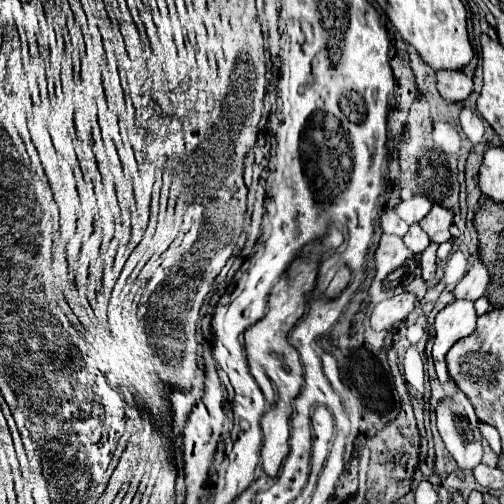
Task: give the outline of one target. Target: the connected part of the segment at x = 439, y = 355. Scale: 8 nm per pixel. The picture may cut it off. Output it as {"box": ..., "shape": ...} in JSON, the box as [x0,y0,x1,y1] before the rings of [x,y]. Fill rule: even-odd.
{"box":[433,300,475,384],"shape":[[[455,300],[453,304],[445,306],[437,318],[435,318],[435,344],[433,344],[433,360],[437,368],[439,382],[445,384],[449,382],[449,372],[447,372],[447,362],[445,356],[449,348],[459,340],[469,336],[475,330],[475,308],[473,302],[469,300]]]}

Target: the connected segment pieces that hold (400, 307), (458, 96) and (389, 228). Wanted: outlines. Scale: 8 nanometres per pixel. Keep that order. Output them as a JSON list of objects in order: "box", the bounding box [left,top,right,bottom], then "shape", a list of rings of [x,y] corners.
[{"box":[371,292,415,330],"shape":[[[409,292],[383,300],[375,306],[375,310],[371,314],[371,328],[389,330],[395,322],[401,322],[403,318],[407,318],[413,308],[415,308],[415,296]]]},{"box":[437,72,473,102],"shape":[[[437,72],[437,88],[447,102],[463,102],[473,92],[473,80],[463,72]]]},{"box":[381,210,409,236],"shape":[[[389,210],[381,216],[381,228],[385,234],[395,234],[395,236],[405,236],[409,230],[409,226],[393,210]]]}]

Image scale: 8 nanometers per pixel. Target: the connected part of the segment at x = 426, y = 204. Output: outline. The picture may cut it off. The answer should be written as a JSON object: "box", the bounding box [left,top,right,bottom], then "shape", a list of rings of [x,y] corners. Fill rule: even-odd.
{"box":[395,196,433,224],"shape":[[[413,196],[411,200],[401,202],[399,206],[395,206],[395,210],[397,210],[397,214],[399,214],[407,224],[415,224],[415,222],[421,222],[421,220],[429,214],[431,206],[433,206],[433,204],[431,204],[429,200],[425,200],[423,196]]]}

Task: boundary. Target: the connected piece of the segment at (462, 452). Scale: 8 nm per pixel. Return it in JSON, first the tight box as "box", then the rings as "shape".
{"box":[437,390,483,470],"shape":[[[459,390],[455,396],[445,396],[437,406],[437,430],[445,448],[455,458],[461,470],[473,470],[483,456],[479,418],[469,398]]]}

